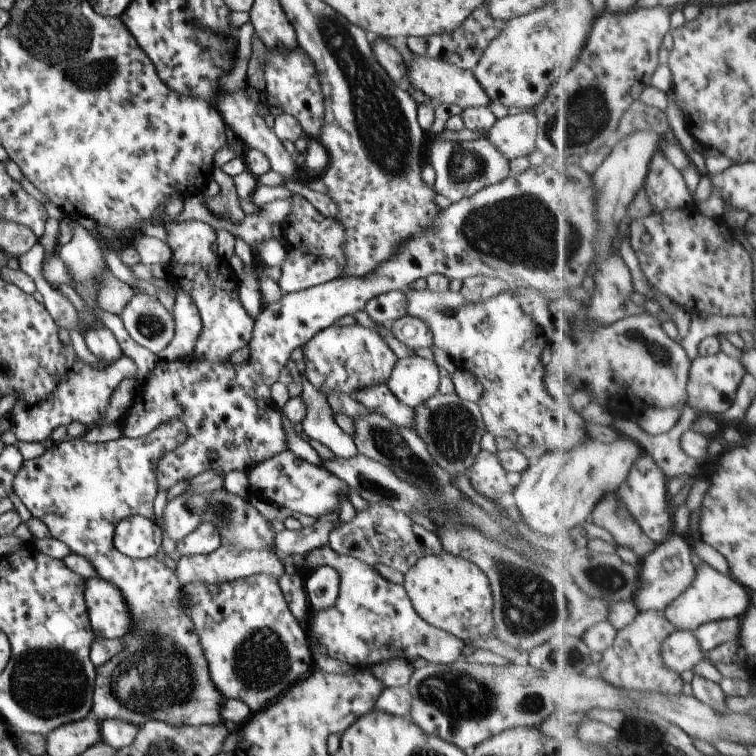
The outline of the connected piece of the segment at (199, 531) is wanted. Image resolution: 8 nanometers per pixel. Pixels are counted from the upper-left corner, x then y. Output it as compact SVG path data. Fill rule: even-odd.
M210 522L198 523L198 528L188 534L182 542L177 542L176 548L182 556L210 554L222 545L220 534Z

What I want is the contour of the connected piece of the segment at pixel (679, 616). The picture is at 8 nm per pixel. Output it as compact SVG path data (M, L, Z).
M704 562L698 567L698 578L689 588L676 600L668 606L666 616L672 624L678 626L680 631L697 631L705 624L722 621L732 618L742 619L753 605L751 592L748 588L738 581L733 575L724 574L710 564Z

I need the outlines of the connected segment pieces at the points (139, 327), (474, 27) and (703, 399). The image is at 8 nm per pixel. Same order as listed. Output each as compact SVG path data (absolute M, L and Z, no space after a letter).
M135 293L122 310L120 317L134 342L158 354L174 338L172 314L148 294Z
M486 3L480 5L454 32L429 37L407 37L407 46L413 54L425 55L434 60L441 60L459 66L460 68L474 68L480 60L482 53L491 40L494 40L500 31L509 22L506 20L494 20L486 8Z
M723 351L715 355L700 355L691 368L689 380L689 405L703 412L704 416L708 414L723 414L736 402L738 390L742 386L742 380L746 376L747 368L738 358L728 356Z

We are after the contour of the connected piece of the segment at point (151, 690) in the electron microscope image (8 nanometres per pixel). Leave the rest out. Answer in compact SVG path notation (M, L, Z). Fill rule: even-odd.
M168 420L144 438L122 437L103 443L92 443L76 437L67 442L51 443L47 451L35 459L22 462L14 478L14 493L31 512L32 517L48 526L51 537L64 542L71 552L86 558L100 579L114 584L126 600L132 628L130 640L112 658L96 668L94 698L91 716L99 722L108 719L136 724L138 728L148 721L158 720L170 726L214 726L225 722L220 714L224 697L210 680L208 663L192 619L180 604L181 586L177 574L170 570L162 555L145 559L131 559L118 552L113 543L116 525L129 516L142 515L154 519L154 499L157 495L156 474L160 458L178 448L188 438L186 426L180 420Z

